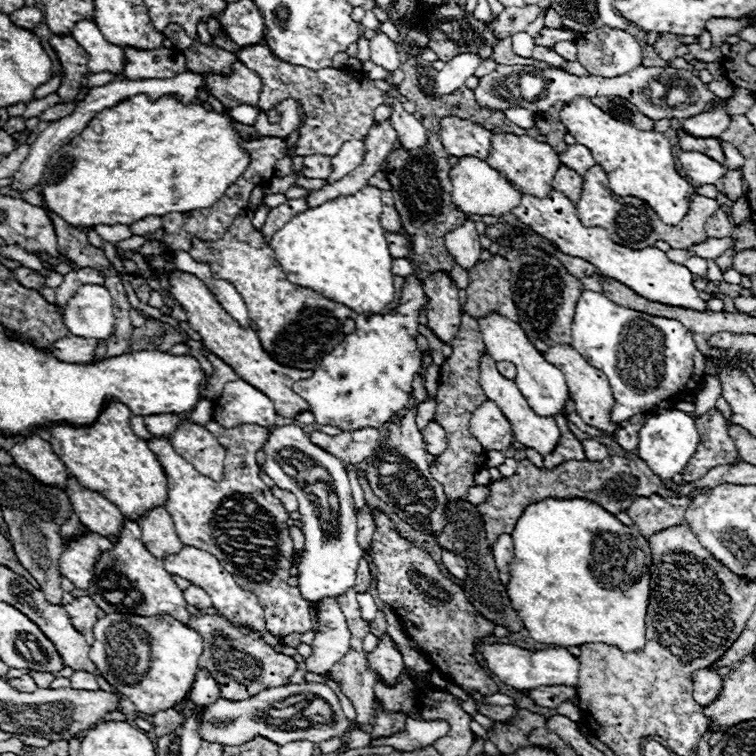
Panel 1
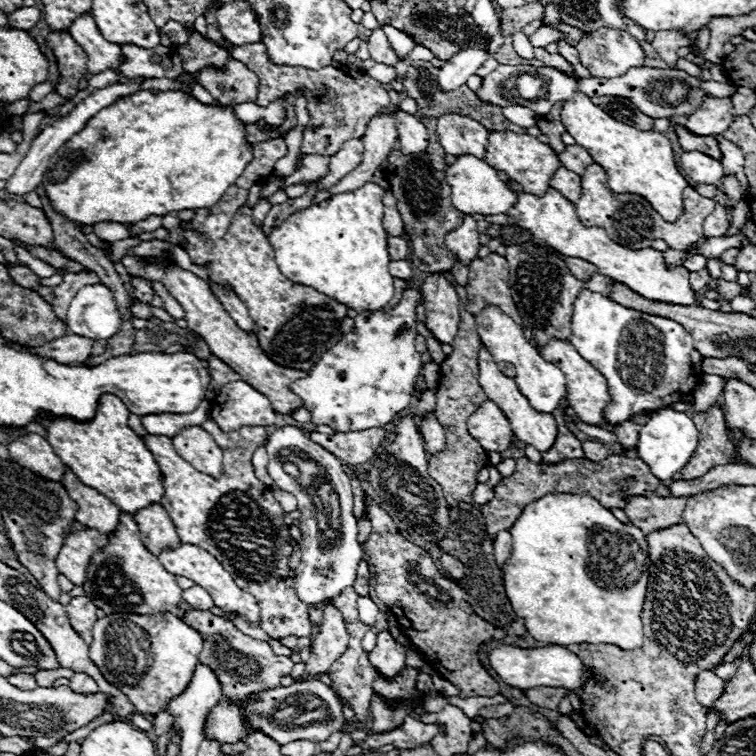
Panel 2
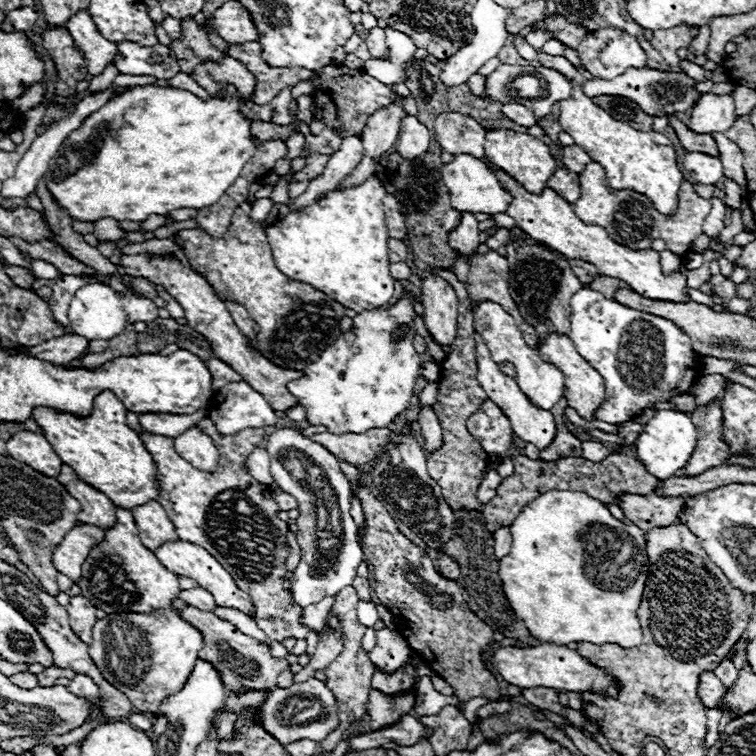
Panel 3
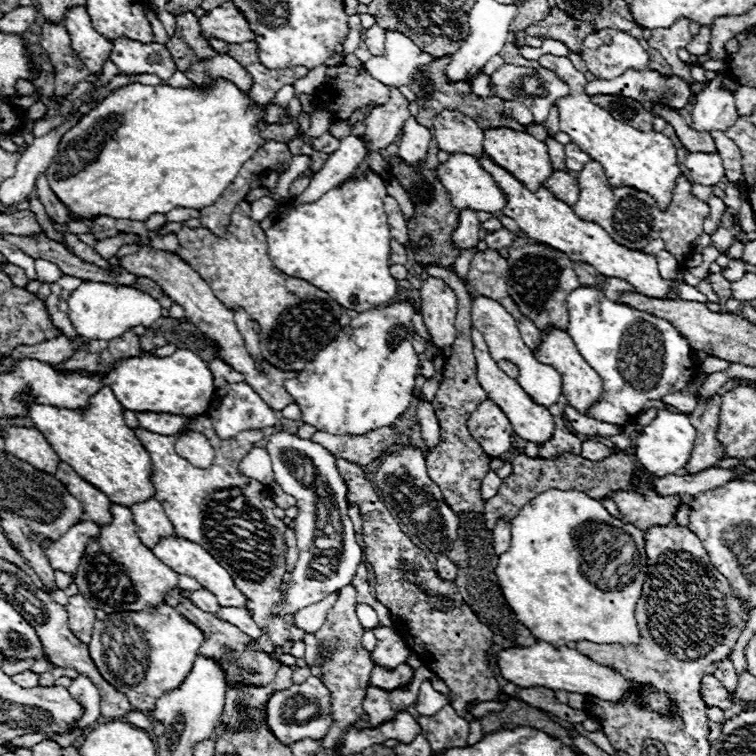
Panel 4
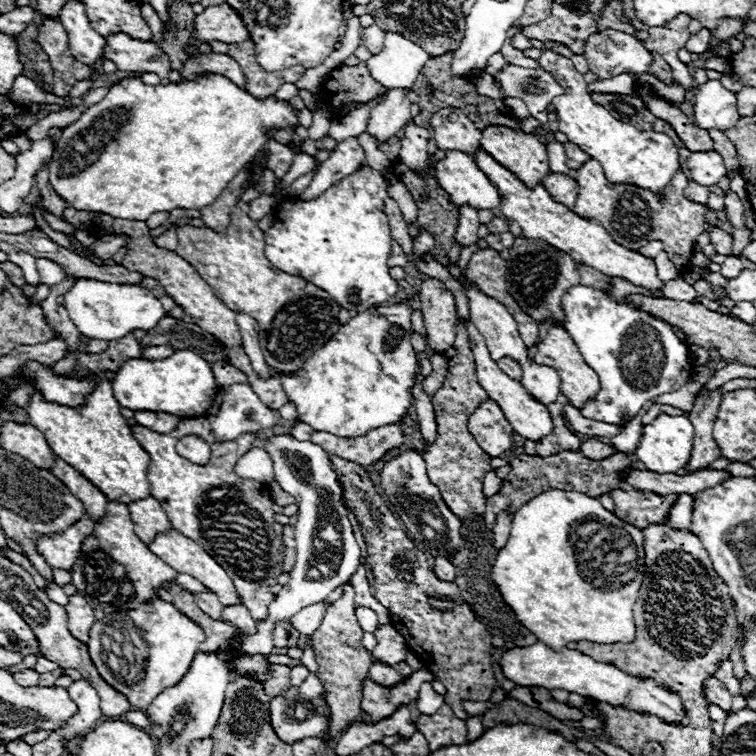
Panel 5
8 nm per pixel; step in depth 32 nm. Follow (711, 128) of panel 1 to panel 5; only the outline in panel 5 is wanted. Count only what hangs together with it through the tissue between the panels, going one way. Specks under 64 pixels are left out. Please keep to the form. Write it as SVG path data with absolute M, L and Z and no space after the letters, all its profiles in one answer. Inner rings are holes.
M710 80L694 94L694 124L710 130L728 130L740 120L736 94L726 90L718 80Z

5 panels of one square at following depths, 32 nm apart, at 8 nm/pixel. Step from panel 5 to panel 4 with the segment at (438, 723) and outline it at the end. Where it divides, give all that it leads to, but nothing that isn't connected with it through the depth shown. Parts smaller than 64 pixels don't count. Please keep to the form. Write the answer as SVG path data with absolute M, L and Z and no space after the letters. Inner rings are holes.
M444 706L438 714L428 718L416 720L422 728L422 734L430 742L430 748L434 752L452 748L452 746L466 746L468 738L468 720L460 718L452 706Z

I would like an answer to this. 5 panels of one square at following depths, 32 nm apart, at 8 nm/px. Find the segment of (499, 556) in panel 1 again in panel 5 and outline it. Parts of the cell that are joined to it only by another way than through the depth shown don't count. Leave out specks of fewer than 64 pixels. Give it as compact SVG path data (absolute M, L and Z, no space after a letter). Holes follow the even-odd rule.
M502 510L502 512L500 512L500 516L496 518L494 528L492 528L492 532L494 532L494 546L496 546L496 550L500 550L500 548L506 544L508 536L510 536L512 520L514 520L514 516L512 516L510 512L506 512L506 510Z

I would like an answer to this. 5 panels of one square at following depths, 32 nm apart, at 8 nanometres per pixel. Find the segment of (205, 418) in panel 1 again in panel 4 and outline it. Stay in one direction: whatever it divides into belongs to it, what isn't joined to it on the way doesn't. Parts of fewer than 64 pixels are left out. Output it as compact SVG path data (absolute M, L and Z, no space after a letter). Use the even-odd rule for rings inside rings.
M138 412L136 414L138 424L150 432L156 434L176 434L190 418L182 418L182 416L174 416L174 414L150 414L150 412Z

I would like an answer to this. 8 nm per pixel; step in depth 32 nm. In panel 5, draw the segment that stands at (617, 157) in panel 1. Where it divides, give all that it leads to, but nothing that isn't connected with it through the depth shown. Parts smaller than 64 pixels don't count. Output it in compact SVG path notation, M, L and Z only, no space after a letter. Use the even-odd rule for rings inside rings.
M544 50L538 64L542 70L550 72L560 86L566 88L566 94L554 98L548 106L548 112L556 112L558 130L566 134L570 142L580 146L590 158L598 160L610 182L636 182L636 186L650 188L652 192L660 192L670 182L678 168L678 148L666 134L654 130L644 132L632 124L612 118L604 106L590 98L588 84L584 82L584 76L576 72L570 58Z

